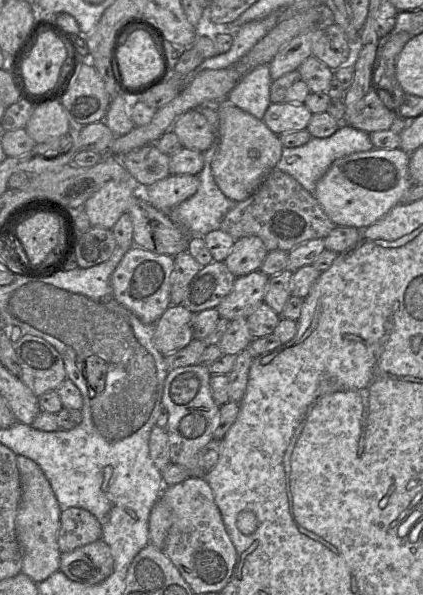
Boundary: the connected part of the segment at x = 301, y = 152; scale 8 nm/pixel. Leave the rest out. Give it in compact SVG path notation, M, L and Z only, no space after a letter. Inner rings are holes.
M341 123L339 129L326 138L312 137L306 144L298 147L284 147L275 168L291 175L308 192L314 192L317 182L327 172L333 162L341 157L374 149L369 133Z

